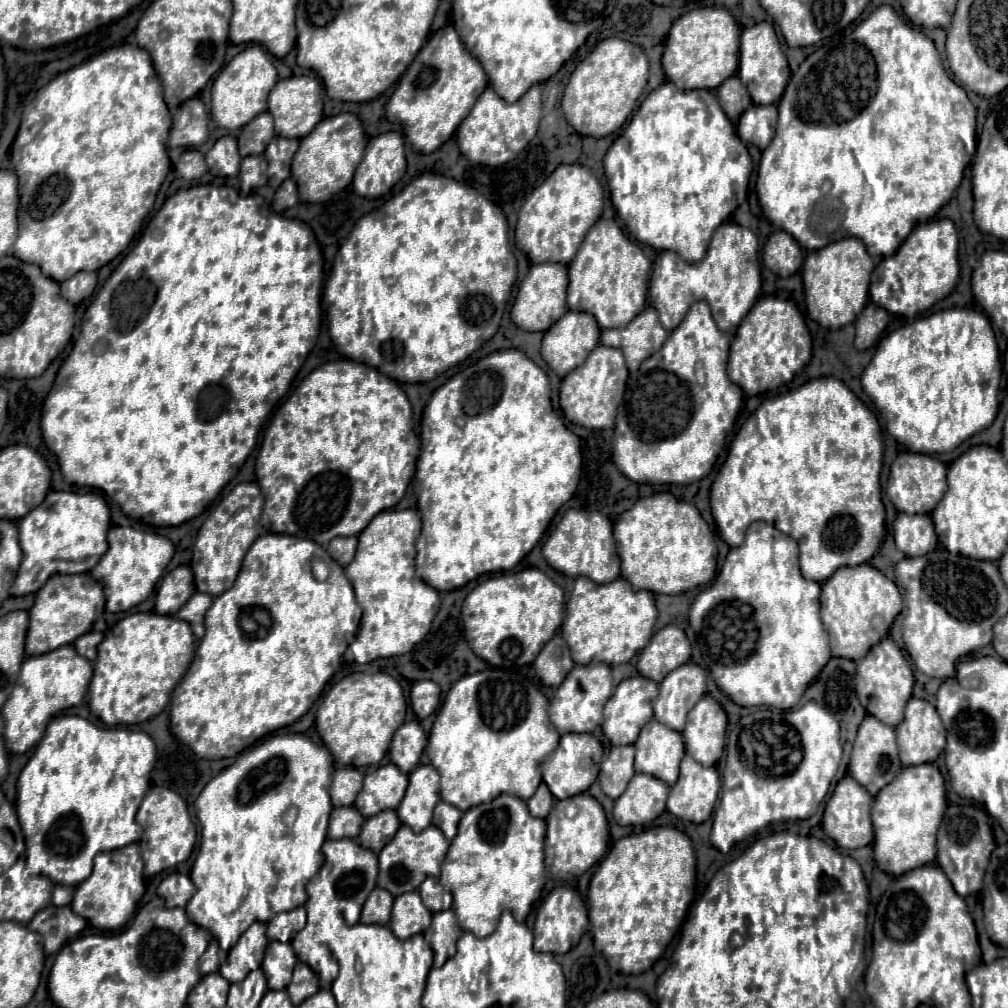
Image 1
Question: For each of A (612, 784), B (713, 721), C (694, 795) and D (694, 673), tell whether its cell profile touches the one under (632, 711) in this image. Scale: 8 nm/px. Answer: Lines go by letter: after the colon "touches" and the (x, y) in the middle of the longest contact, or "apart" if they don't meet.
A: touches (623, 744)
B: apart
C: apart
D: touches (653, 699)

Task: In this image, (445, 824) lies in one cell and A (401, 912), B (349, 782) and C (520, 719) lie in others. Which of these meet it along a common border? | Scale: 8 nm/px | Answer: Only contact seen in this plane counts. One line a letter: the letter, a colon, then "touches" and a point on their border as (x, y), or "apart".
A: apart
B: apart
C: touches (452, 805)

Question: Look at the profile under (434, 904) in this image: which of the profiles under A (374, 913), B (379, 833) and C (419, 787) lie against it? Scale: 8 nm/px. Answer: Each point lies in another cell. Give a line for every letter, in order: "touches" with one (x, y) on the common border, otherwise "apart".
A: apart
B: apart
C: apart

